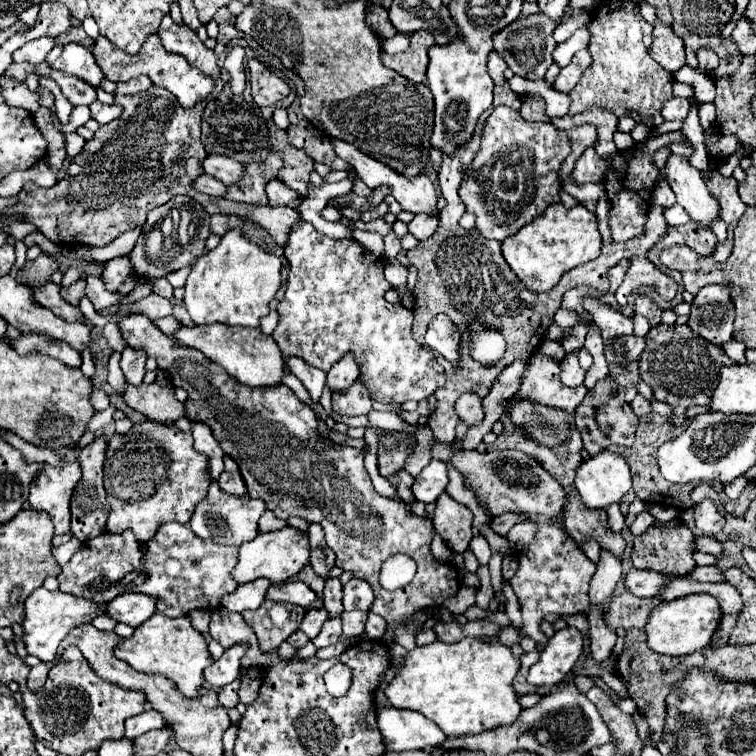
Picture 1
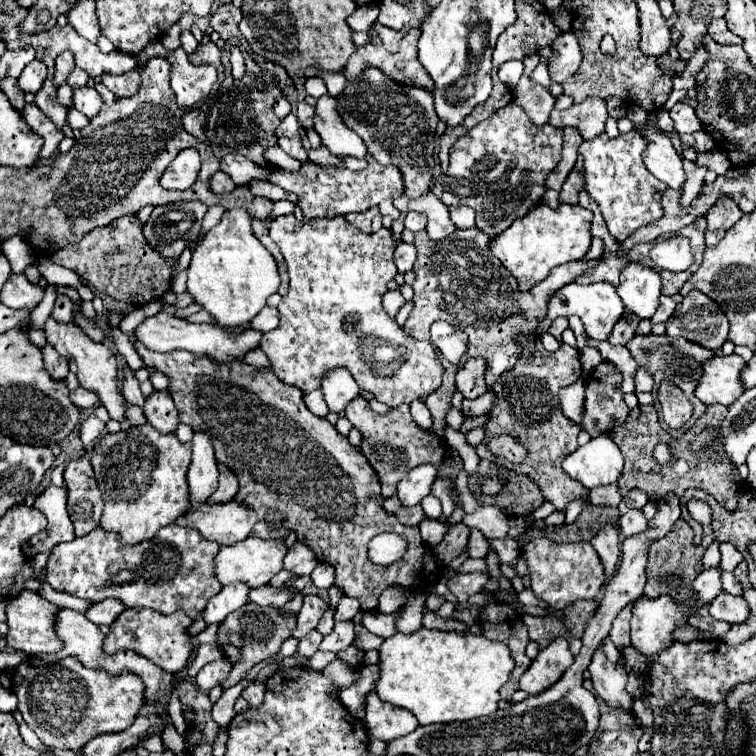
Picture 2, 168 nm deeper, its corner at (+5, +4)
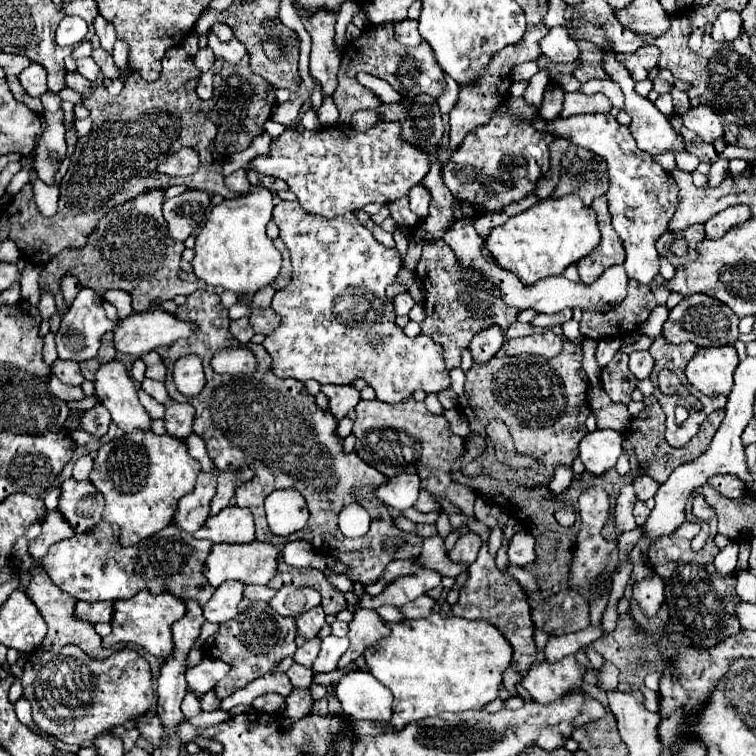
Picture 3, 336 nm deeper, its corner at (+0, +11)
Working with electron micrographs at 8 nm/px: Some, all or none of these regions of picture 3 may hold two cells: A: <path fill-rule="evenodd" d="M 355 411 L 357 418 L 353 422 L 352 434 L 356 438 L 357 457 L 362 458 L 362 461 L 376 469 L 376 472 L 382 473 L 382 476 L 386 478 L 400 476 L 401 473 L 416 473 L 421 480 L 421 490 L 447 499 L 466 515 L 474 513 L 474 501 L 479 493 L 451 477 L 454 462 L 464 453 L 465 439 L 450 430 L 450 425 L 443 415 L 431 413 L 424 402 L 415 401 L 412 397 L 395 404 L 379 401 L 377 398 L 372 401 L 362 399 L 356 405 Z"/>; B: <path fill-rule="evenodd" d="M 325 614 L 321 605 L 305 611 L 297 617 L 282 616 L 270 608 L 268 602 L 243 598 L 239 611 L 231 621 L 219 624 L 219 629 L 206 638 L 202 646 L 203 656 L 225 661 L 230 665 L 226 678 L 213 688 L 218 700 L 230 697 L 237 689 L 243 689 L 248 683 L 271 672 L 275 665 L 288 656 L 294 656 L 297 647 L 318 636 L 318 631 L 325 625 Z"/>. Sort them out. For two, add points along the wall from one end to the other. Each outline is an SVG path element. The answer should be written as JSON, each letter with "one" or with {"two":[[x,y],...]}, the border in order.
{"A":"one","B":{"two":[[295,618],[294,642],[297,646]]}}

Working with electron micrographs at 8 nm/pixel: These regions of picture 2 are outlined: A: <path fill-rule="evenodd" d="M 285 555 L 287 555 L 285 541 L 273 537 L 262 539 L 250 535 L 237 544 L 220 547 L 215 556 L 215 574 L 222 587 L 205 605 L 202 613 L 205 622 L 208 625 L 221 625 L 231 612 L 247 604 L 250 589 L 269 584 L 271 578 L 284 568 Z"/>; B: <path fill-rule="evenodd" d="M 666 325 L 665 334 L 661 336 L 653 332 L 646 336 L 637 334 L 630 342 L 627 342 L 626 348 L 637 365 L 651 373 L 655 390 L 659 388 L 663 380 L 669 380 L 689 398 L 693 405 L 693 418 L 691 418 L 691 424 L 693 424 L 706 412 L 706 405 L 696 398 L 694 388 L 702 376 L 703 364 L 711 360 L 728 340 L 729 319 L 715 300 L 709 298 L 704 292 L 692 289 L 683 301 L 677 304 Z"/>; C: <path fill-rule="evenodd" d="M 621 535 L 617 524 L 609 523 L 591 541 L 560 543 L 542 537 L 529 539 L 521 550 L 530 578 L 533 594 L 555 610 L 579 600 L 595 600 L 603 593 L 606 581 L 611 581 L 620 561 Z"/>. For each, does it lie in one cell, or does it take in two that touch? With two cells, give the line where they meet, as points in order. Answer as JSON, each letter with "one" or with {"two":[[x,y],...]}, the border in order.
{"A":{"two":[[222,585],[242,581],[249,589]]},"B":{"two":[[665,333],[671,336],[681,336],[716,352]]},"C":{"two":[[590,541],[590,545],[598,555],[606,580]]}}

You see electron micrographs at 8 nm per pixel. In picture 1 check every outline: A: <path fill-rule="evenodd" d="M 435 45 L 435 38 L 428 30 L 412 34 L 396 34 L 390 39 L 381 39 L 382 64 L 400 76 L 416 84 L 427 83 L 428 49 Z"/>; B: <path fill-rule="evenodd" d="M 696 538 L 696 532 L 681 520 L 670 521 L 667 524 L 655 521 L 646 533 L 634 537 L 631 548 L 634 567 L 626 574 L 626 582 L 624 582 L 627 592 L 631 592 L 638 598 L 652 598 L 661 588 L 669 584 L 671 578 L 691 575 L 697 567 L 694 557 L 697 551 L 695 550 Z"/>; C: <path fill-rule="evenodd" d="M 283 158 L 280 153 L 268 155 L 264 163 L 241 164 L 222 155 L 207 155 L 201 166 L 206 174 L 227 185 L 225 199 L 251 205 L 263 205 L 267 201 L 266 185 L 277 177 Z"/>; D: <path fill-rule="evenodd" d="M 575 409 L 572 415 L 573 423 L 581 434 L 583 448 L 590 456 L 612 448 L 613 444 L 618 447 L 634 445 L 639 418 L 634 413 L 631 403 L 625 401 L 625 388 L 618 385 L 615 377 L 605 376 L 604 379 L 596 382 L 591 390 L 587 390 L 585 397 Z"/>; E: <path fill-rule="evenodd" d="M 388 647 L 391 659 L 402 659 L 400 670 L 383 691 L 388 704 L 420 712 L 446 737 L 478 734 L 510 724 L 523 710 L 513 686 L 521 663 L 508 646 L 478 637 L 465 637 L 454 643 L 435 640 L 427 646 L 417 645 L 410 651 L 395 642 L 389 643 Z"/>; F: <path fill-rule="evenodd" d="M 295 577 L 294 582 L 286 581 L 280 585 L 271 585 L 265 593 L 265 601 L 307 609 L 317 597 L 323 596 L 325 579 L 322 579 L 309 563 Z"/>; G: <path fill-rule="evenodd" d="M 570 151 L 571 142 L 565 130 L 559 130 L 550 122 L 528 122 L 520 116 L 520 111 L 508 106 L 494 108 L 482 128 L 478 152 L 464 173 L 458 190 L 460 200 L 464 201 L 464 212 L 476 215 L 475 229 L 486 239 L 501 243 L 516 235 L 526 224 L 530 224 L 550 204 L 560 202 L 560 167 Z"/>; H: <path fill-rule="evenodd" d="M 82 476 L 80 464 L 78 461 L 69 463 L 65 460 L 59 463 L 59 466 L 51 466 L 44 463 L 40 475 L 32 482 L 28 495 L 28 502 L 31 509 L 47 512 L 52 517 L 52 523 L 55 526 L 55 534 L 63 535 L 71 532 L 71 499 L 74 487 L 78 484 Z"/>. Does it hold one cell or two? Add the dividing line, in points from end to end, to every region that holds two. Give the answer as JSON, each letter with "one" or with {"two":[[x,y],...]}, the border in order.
{"A":{"two":[[409,35],[408,47],[403,51],[393,54],[383,51]]},"B":{"two":[[634,567],[647,568],[661,574],[666,574],[670,578]]},"C":{"two":[[247,165],[243,177],[237,183],[227,186]]},"D":"one","E":"one","F":{"two":[[296,581],[303,581],[317,596]]},"G":"one","H":"one"}

